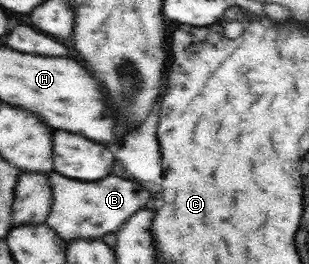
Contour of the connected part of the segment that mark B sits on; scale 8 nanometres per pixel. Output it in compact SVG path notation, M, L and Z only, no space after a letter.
M52 172L48 178L54 200L46 224L67 243L77 238L100 239L105 234L116 232L122 226L122 222L144 209L150 198L146 188L120 176L106 176L96 182L80 182Z

